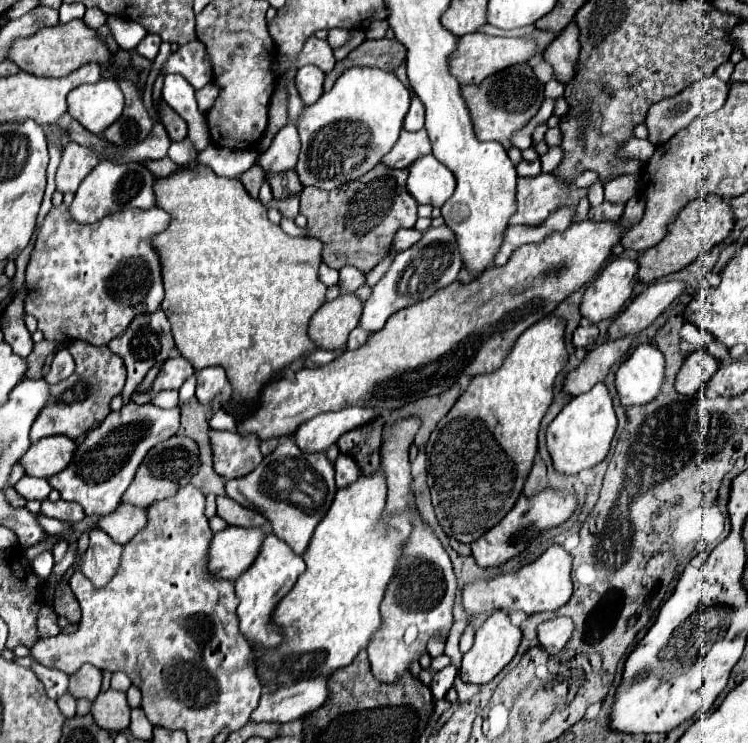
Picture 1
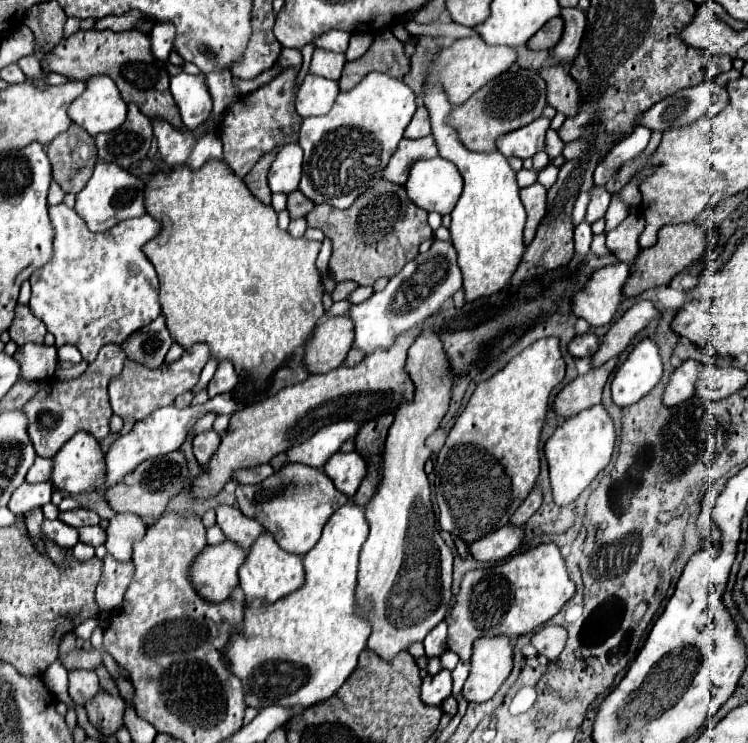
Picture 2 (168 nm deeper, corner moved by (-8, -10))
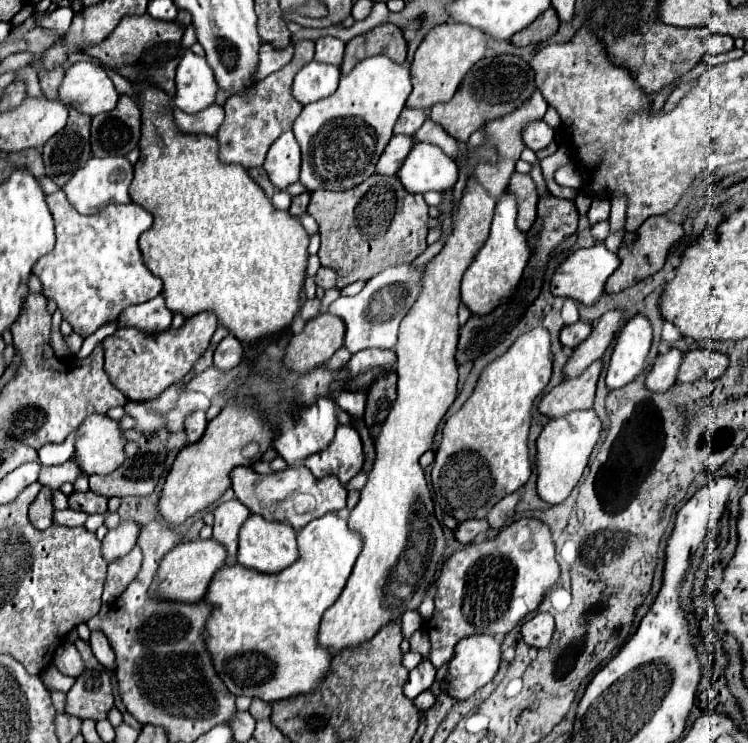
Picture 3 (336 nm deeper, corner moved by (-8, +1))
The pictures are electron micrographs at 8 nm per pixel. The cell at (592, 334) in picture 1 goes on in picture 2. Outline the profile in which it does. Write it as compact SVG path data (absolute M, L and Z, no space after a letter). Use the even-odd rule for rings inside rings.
M586 333L586 335L578 335L572 339L572 343L568 345L568 351L574 357L590 357L594 355L594 351L598 351L598 337L594 333Z

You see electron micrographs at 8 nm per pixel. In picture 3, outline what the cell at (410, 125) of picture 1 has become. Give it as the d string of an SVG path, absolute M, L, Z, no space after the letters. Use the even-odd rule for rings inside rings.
M404 108L396 126L394 126L394 134L414 134L426 120L426 112L424 110L412 110L412 108Z

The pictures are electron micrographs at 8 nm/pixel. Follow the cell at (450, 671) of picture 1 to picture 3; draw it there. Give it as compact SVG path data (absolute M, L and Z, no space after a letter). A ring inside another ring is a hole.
M422 660L414 670L410 670L408 682L404 686L404 696L412 700L420 692L428 690L432 686L432 682L434 682L434 676L436 676L436 668L428 660Z

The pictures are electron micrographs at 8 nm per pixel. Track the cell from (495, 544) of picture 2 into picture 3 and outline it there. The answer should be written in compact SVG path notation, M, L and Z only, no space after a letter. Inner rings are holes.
M464 520L454 530L454 538L460 544L470 544L480 532L486 532L486 530L488 530L488 522L486 520Z

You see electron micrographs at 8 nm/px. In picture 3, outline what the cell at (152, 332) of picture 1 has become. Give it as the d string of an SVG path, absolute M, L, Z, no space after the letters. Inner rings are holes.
M156 296L154 300L138 306L130 306L120 314L120 326L134 326L138 330L158 334L170 328L172 312L164 304L164 296Z

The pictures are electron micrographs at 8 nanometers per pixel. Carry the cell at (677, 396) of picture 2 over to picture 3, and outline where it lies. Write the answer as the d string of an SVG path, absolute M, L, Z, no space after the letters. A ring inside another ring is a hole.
M670 348L666 354L658 354L650 372L646 374L646 388L652 392L666 392L676 382L676 372L682 362L682 352Z

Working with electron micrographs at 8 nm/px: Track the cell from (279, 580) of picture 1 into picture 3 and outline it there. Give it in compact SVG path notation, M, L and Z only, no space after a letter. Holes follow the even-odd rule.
M250 514L248 520L240 528L240 544L238 544L238 562L246 568L254 568L258 572L274 574L290 566L298 558L296 548L296 530L286 522L268 522L258 514Z

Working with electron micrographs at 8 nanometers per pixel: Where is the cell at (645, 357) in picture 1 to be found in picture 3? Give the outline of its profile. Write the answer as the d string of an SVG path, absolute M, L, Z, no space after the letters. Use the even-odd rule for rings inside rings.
M642 314L632 316L622 326L616 338L610 364L606 370L608 388L612 390L622 388L646 368L646 356L650 350L650 342L652 342L652 326L648 318Z

